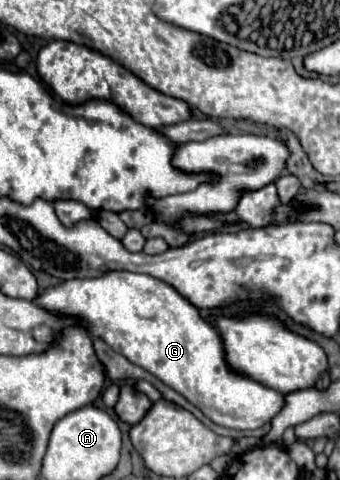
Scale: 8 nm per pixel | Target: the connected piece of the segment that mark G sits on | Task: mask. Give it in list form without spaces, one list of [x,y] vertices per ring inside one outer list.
[[[109,271],[99,279],[63,281],[61,285],[43,291],[35,303],[53,313],[79,315],[81,327],[89,329],[91,335],[101,337],[117,353],[123,353],[131,363],[143,367],[159,381],[163,381],[167,387],[181,393],[189,403],[201,409],[203,415],[207,415],[217,425],[231,429],[257,429],[265,423],[271,423],[271,419],[283,409],[285,395],[235,371],[227,363],[227,353],[217,327],[203,319],[199,311],[191,307],[191,303],[187,303],[187,299],[183,299],[171,285],[167,285],[161,279],[155,279],[145,273]]]

